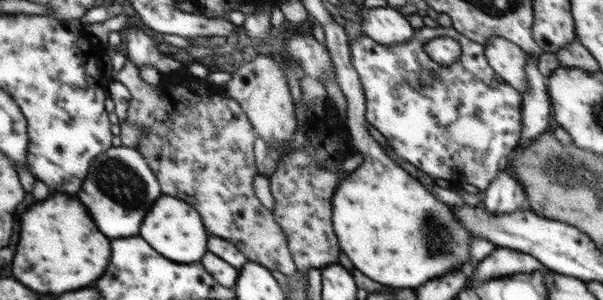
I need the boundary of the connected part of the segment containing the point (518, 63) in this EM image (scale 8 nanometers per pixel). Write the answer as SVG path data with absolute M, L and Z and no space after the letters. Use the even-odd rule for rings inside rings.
M494 36L488 44L484 44L484 54L496 74L512 85L518 93L531 90L524 69L527 52L523 48L510 40Z

